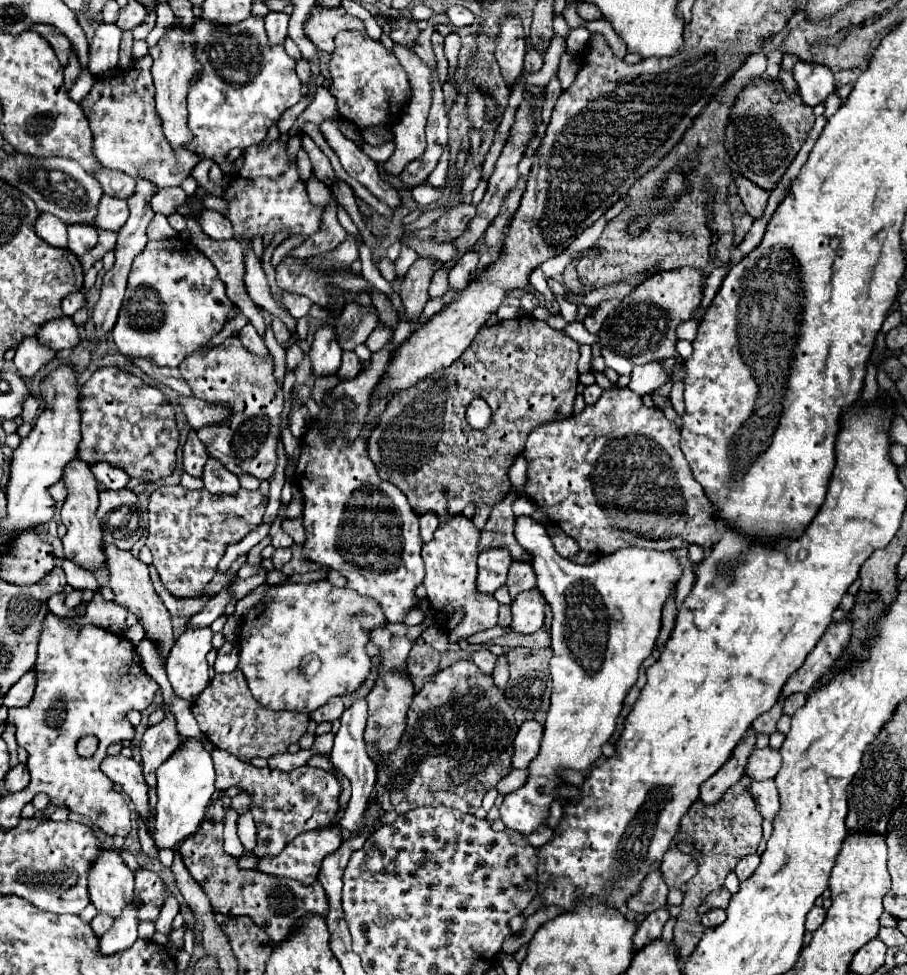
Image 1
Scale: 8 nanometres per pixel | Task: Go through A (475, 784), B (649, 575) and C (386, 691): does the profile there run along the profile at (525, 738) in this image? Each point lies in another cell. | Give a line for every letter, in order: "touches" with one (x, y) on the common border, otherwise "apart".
A: touches (513, 748)
B: touches (539, 747)
C: apart

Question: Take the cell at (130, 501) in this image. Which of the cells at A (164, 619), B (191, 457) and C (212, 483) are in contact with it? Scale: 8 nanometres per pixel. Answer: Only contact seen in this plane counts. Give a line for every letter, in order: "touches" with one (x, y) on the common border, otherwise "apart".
A: touches (117, 547)
B: apart
C: apart

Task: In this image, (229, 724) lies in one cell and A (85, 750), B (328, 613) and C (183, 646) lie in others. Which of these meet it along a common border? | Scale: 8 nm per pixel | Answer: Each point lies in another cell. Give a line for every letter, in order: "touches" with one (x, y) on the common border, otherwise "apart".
A: apart
B: touches (261, 703)
C: touches (201, 691)

